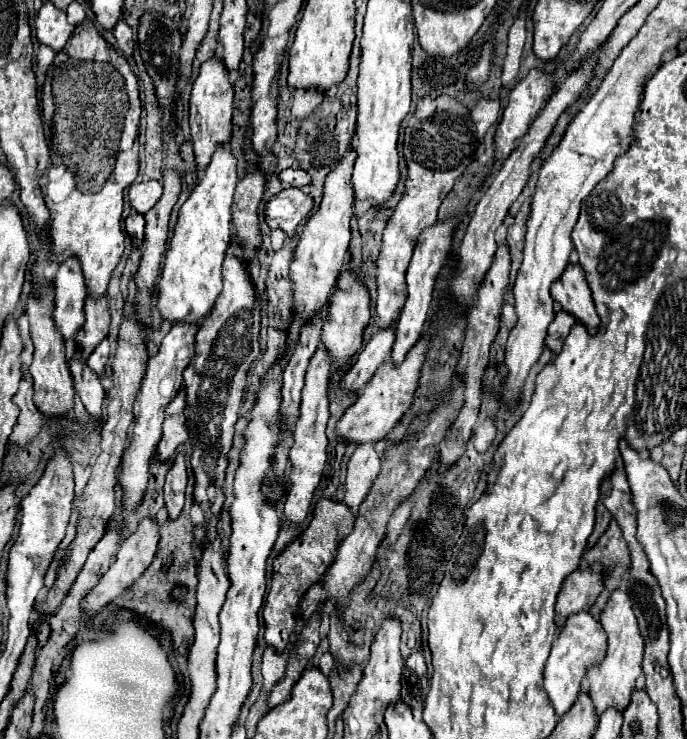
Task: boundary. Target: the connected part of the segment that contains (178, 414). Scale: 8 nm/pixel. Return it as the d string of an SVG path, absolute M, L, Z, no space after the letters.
M180 390L176 394L176 398L166 408L166 418L162 424L164 434L162 434L162 440L156 448L156 458L160 462L166 462L176 452L176 448L188 440L184 406L186 406L186 396L184 396L184 390Z

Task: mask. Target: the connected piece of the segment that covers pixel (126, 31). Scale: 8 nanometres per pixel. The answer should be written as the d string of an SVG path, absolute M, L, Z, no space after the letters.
M120 20L118 24L116 24L116 28L114 28L114 38L116 38L116 42L118 42L118 48L124 52L124 56L132 56L134 54L134 40L132 40L132 32L130 32L130 26L124 22L124 20Z

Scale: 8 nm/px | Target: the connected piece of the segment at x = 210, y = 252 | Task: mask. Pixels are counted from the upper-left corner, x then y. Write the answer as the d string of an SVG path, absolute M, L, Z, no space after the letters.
M224 144L212 156L212 162L204 170L202 182L198 186L194 186L192 194L182 204L180 216L178 216L178 222L174 226L174 234L172 234L172 240L170 240L170 248L166 250L166 256L164 256L164 268L162 268L160 282L158 282L158 304L156 304L156 308L158 308L162 320L168 326L174 326L174 324L196 324L198 320L206 318L206 314L214 306L216 296L220 294L222 262L224 262L226 250L228 250L230 240L232 240L230 204L232 204L236 182L238 182L236 158L230 152L230 144Z

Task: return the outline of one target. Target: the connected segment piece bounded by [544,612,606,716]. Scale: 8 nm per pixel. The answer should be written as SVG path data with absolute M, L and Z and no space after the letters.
M578 612L566 618L556 642L552 644L552 650L544 668L544 688L554 704L556 716L562 716L564 712L568 712L568 708L574 704L576 696L580 694L580 682L586 670L592 664L600 662L604 658L604 652L606 652L606 636L598 620L594 620L588 612Z

